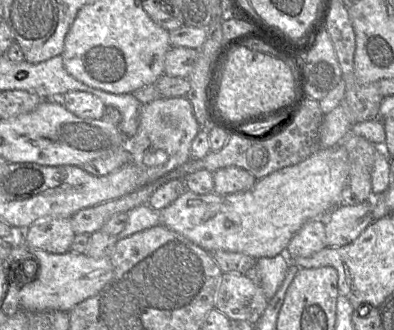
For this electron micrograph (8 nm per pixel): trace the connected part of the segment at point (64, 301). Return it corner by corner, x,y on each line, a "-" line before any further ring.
32,249
38,260
39,277
20,288
18,294
20,308
30,312
58,310
69,312
80,302
97,295
113,276
110,257
92,258
84,253
68,251
53,254
41,249

